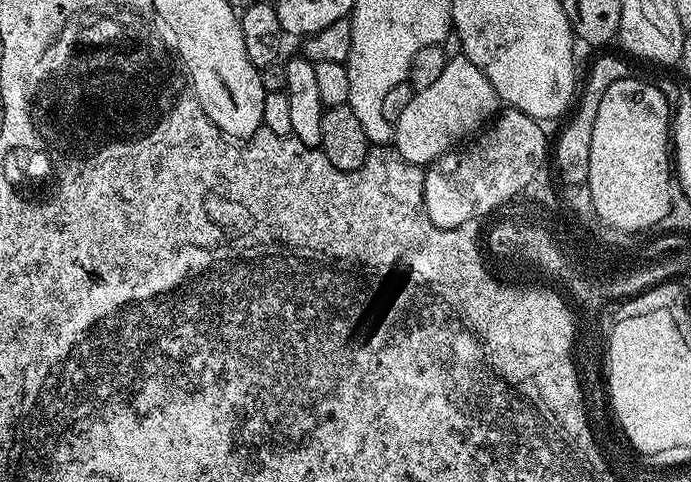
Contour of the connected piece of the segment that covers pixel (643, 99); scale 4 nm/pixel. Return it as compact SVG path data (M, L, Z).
M635 75L622 78L614 82L604 96L604 104L600 104L600 116L594 117L594 134L592 140L592 187L590 188L590 198L592 199L592 211L595 219L600 220L609 229L619 225L620 228L635 228L637 224L642 226L652 226L652 220L660 223L662 216L670 209L670 194L674 185L674 165L670 159L670 102L664 97L664 92L660 88L655 88L652 84L647 84L644 80L636 80Z

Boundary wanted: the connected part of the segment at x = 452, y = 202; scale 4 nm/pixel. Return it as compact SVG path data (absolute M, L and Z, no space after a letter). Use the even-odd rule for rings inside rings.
M505 107L479 135L460 146L465 148L449 150L444 155L435 157L431 161L432 165L427 165L424 173L424 205L426 214L430 214L430 222L434 222L434 226L460 228L464 224L477 221L478 214L490 214L493 209L490 194L498 194L498 162L502 158L502 134L520 134L526 117L528 116L517 108Z

